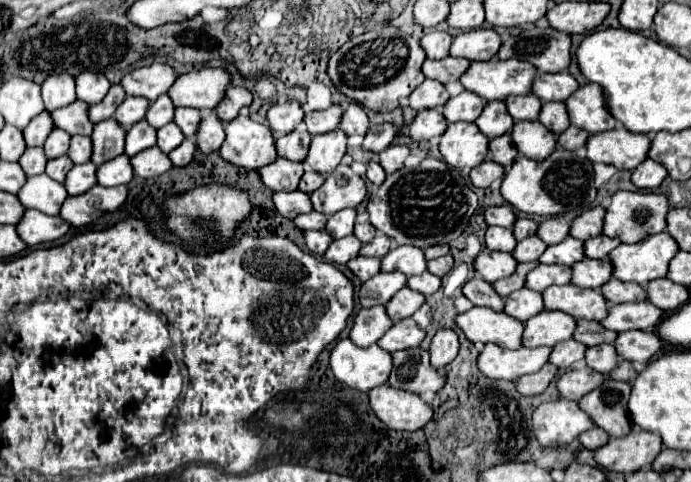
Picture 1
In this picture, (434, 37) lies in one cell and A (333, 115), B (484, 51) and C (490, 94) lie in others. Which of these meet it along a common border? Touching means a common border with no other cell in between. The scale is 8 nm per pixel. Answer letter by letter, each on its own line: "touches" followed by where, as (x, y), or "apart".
A: apart
B: touches (451, 46)
C: apart

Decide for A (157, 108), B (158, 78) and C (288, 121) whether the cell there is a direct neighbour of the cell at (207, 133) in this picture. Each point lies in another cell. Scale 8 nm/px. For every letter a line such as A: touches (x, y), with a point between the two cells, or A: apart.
A: apart
B: apart
C: apart

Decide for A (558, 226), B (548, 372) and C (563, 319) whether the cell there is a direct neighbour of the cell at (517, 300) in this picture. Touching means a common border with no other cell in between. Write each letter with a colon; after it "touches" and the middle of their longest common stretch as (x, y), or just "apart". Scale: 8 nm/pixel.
A: apart
B: apart
C: touches (534, 315)

